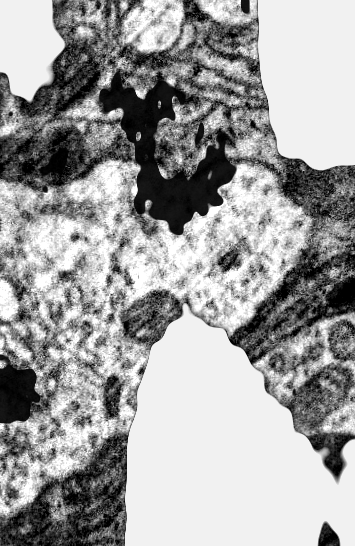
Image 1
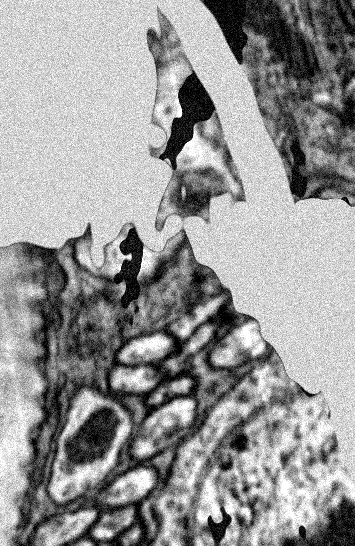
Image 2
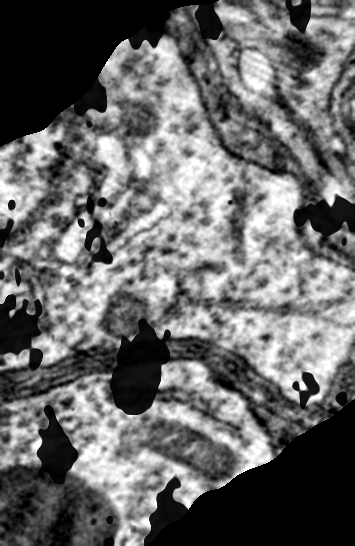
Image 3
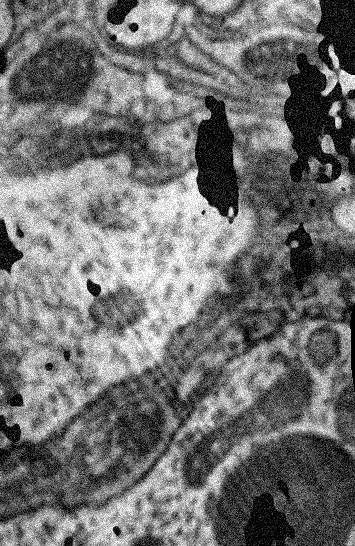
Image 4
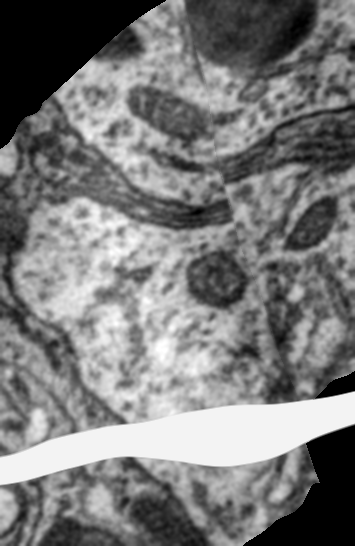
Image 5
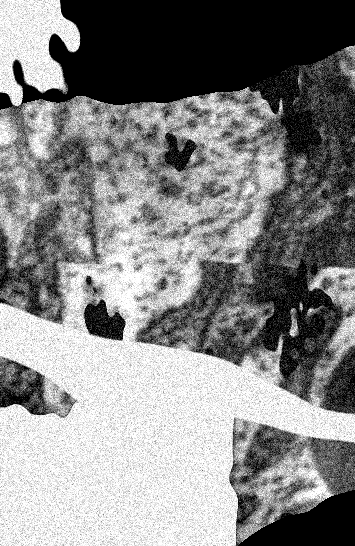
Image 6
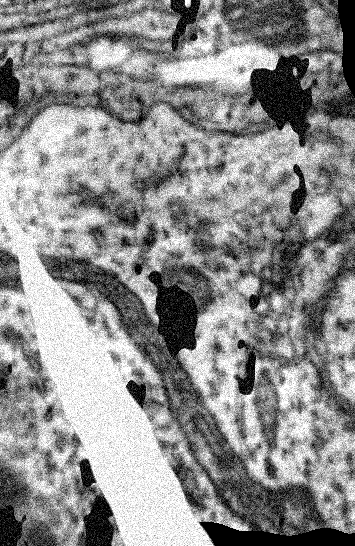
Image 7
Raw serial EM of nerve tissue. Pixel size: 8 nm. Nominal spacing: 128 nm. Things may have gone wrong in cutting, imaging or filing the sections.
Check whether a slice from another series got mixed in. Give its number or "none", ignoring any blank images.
2

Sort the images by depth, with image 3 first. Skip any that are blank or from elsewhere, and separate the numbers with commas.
3, 7, 5, 1, 4, 6

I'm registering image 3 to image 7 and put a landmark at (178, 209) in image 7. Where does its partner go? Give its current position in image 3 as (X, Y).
(202, 239)

